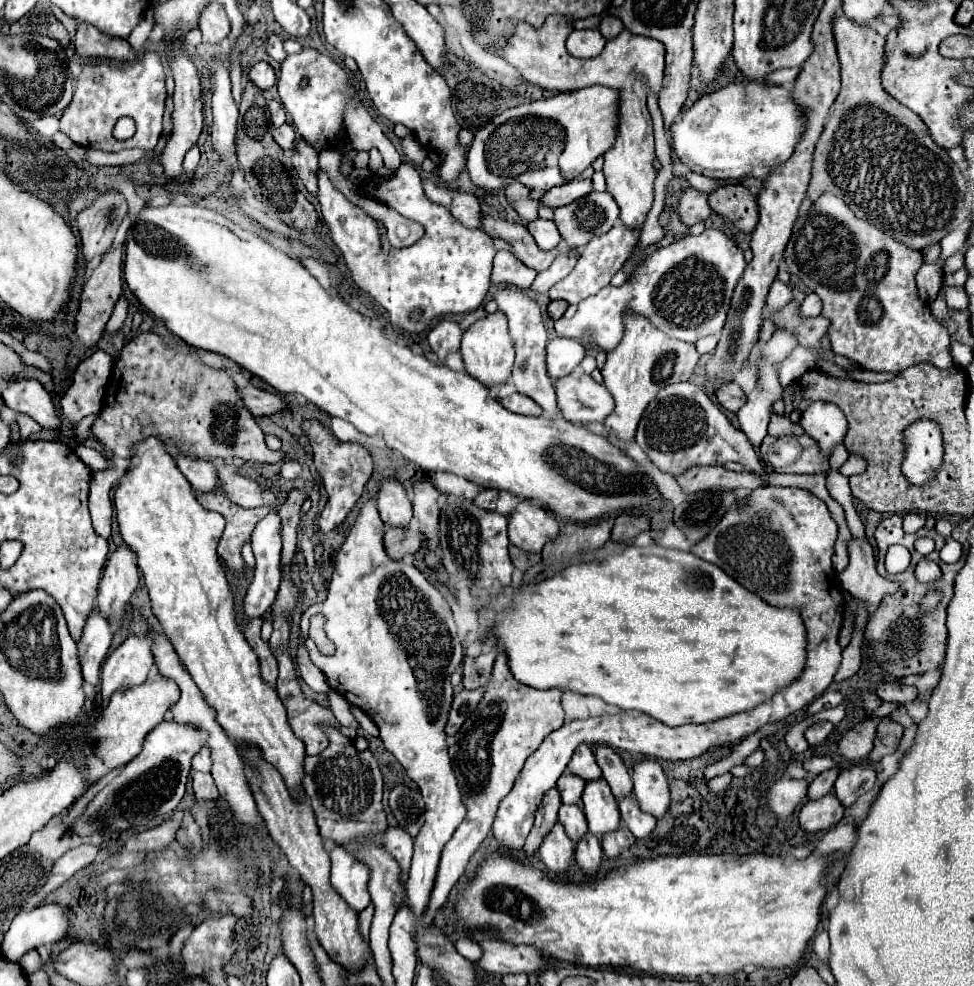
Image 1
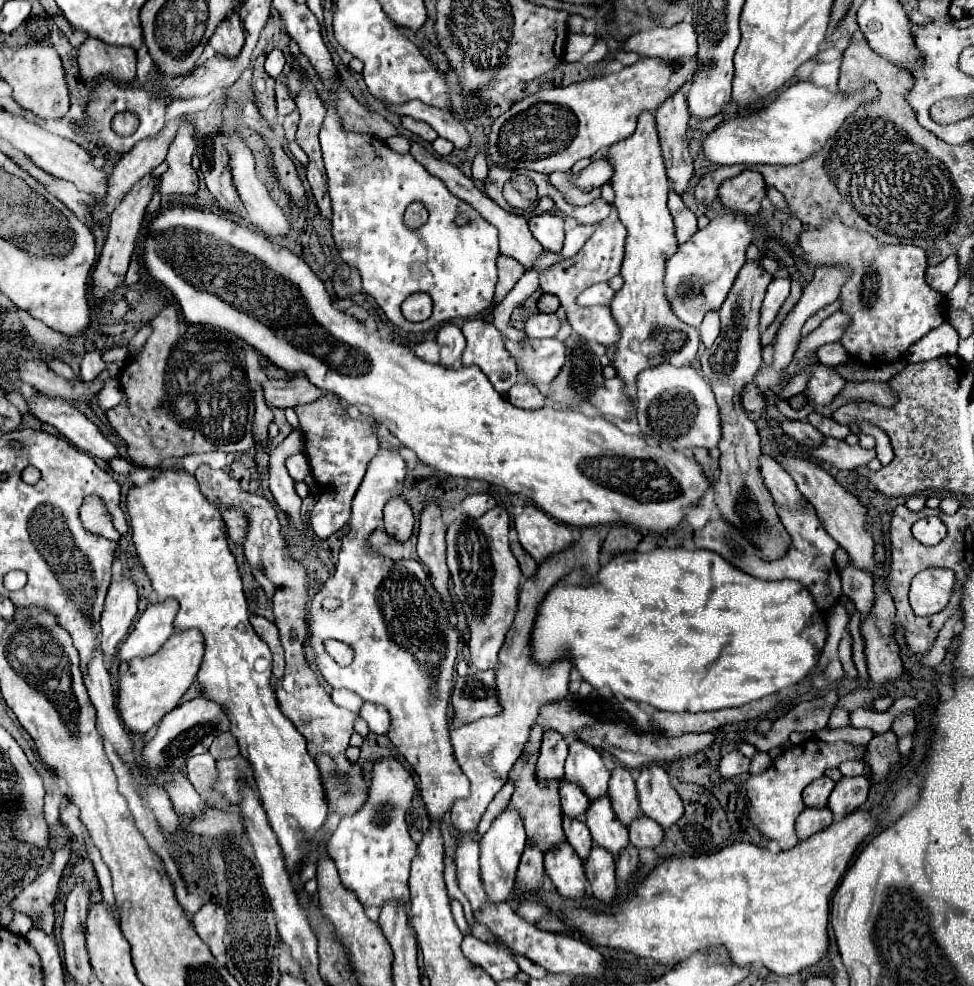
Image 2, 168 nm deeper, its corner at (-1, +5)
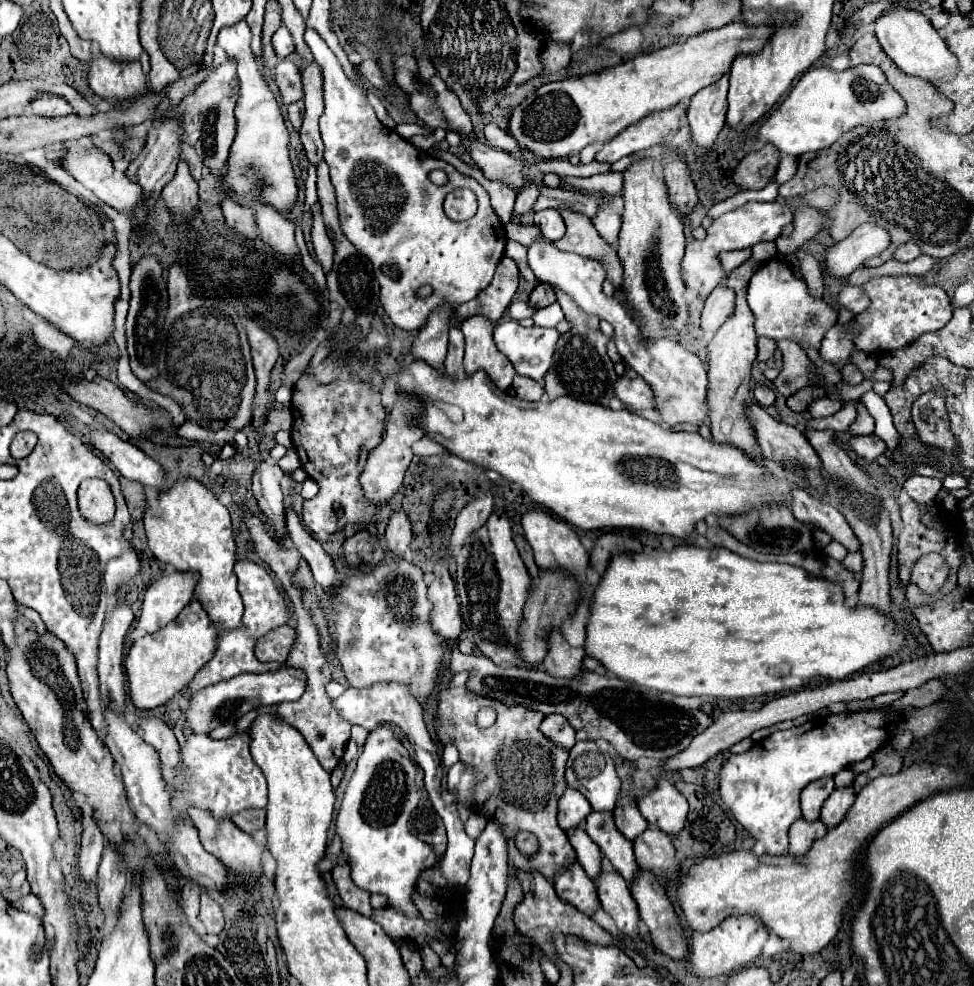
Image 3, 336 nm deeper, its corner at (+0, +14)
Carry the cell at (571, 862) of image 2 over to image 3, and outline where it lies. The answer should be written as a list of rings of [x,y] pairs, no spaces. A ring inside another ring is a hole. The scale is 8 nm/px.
[[[573,863],[565,873],[559,873],[559,877],[555,879],[555,891],[565,903],[573,905],[577,911],[581,911],[589,917],[599,907],[597,887],[587,877],[583,867],[579,867],[577,863]]]

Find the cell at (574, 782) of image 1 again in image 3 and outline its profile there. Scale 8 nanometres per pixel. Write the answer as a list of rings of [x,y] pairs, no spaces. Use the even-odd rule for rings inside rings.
[[[569,787],[563,793],[563,797],[559,799],[559,825],[561,825],[561,829],[567,831],[567,829],[579,827],[591,811],[593,809],[591,809],[589,801],[579,791]]]

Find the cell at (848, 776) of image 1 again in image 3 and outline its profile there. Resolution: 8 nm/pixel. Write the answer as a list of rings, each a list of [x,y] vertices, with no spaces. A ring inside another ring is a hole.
[[[851,787],[845,789],[835,789],[829,799],[825,801],[823,809],[821,809],[821,821],[827,825],[827,829],[839,825],[845,817],[845,813],[849,811],[849,807],[855,801],[855,793]]]

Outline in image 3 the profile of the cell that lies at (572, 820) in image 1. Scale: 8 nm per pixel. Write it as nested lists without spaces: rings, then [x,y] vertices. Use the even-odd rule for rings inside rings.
[[[569,829],[567,831],[567,837],[573,845],[573,849],[577,851],[577,861],[579,865],[585,869],[587,877],[591,877],[593,881],[597,881],[599,873],[603,871],[601,867],[601,861],[603,861],[603,855],[599,851],[599,847],[591,841],[591,837],[583,831],[583,829]]]

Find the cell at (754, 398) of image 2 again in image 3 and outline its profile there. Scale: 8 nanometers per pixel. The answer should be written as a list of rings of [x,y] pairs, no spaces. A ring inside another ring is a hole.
[[[757,383],[755,389],[753,389],[753,395],[755,395],[755,401],[761,407],[767,407],[767,405],[773,405],[775,403],[775,391],[771,387],[767,387],[767,385]]]

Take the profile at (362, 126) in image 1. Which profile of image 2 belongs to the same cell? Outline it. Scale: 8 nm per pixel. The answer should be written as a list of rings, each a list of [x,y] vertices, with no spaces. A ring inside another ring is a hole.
[[[404,136],[388,138],[388,140],[386,140],[386,146],[388,146],[390,150],[396,150],[396,152],[408,152],[408,150],[410,150],[410,142],[408,142],[408,138],[404,138]]]

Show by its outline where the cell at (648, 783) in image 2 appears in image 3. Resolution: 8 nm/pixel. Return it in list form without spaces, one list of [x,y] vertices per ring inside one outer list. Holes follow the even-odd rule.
[[[659,779],[657,789],[643,795],[637,807],[651,827],[657,827],[667,835],[675,835],[683,829],[689,811],[687,799],[667,779]]]

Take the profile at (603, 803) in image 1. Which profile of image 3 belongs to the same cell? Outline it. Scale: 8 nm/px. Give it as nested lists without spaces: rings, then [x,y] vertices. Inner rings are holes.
[[[593,811],[587,817],[585,831],[599,845],[601,853],[609,859],[613,869],[631,883],[631,877],[635,877],[635,869],[639,869],[639,865],[635,863],[633,843],[625,841],[625,837],[615,829],[613,815]]]

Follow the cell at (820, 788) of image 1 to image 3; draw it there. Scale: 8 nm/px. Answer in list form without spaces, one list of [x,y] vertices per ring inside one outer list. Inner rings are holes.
[[[823,777],[817,779],[813,783],[809,783],[803,793],[801,793],[801,809],[803,809],[803,817],[807,821],[815,821],[819,819],[821,807],[825,803],[825,799],[833,793],[833,777]]]

